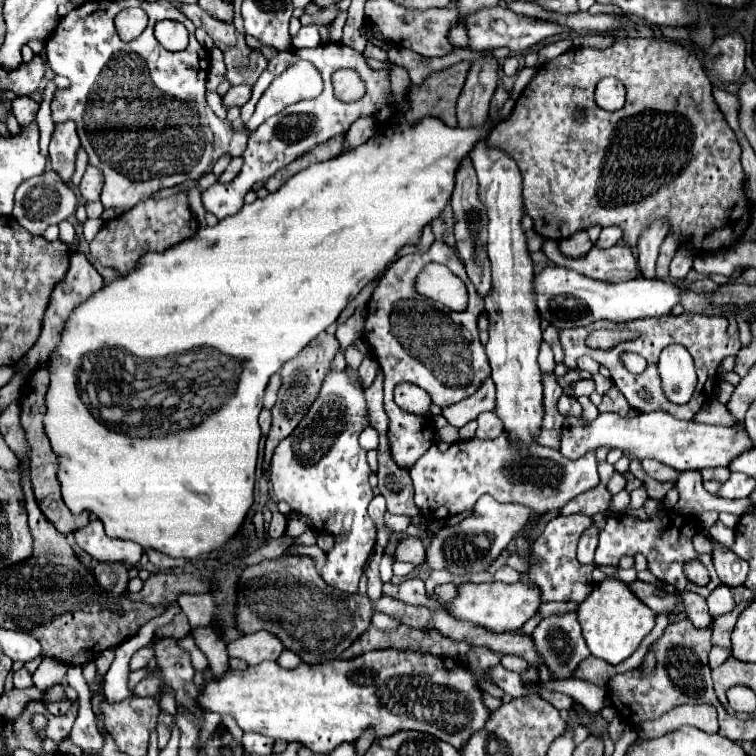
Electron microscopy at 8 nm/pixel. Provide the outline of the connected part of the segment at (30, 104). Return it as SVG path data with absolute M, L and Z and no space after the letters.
M20 96L20 98L12 100L12 112L14 112L20 126L28 126L30 122L34 122L36 114L38 114L38 108L40 108L38 102L34 102L28 96Z

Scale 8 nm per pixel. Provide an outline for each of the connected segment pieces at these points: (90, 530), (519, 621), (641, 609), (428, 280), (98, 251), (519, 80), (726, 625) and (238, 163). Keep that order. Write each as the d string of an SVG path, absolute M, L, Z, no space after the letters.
M98 520L76 530L74 538L82 550L100 562L124 562L126 566L136 566L144 552L144 548L136 542L108 538L104 534L104 526Z
M486 582L486 584L464 584L458 586L458 596L450 602L450 614L472 622L476 626L484 626L492 632L520 632L520 628L538 612L542 604L540 588L532 582Z
M606 578L598 584L594 584L594 590L590 596L578 606L578 622L582 626L582 636L588 644L588 650L592 656L616 666L628 656L634 654L634 650L640 646L646 634L656 624L656 612L652 612L648 606L640 604L638 598L628 590L628 586L622 580Z
M422 270L414 282L414 290L454 312L464 312L468 304L466 284L450 270Z
M184 192L172 194L164 200L142 200L132 210L122 216L106 222L96 238L90 242L90 254L102 264L118 270L120 274L128 274L128 270L136 268L136 262L146 252L164 252L166 248L190 238L198 232L198 222L192 216L188 198Z
M531 67L522 68L516 77L516 81L512 91L510 92L510 98L517 100L525 90L526 86L530 83L532 78L536 75L537 70Z
M742 600L740 604L734 606L732 612L726 612L718 618L714 618L712 622L712 644L716 646L724 646L724 648L730 648L730 634L736 626L736 620L740 616L740 612L750 604L750 600Z
M232 158L232 162L228 164L226 172L220 176L220 182L232 182L232 180L240 174L242 164L244 164L244 160L242 160L242 158Z

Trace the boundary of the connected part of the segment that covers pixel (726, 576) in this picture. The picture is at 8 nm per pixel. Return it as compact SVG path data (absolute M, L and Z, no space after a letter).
M716 544L712 558L714 558L716 572L718 572L724 586L736 588L736 586L740 586L744 582L744 578L748 574L748 562L736 558L736 554L732 554L722 544Z

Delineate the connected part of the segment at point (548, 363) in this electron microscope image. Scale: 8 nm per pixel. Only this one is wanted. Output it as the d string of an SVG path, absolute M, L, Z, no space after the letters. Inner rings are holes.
M542 342L542 344L540 344L538 366L542 368L542 372L554 372L554 366L556 366L556 362L554 362L554 356L552 356L552 348L550 348L546 342Z

